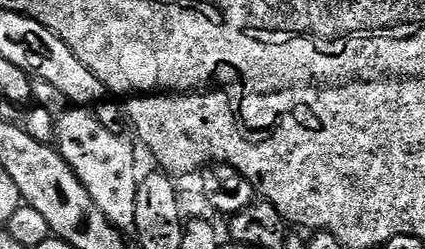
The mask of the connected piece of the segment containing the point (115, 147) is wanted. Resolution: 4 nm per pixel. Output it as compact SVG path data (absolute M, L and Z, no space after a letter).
M67 109L56 119L56 150L69 165L70 172L88 189L88 197L119 231L130 233L136 221L136 197L140 174L134 164L134 143L126 135L117 135L113 126L102 122L90 109Z

